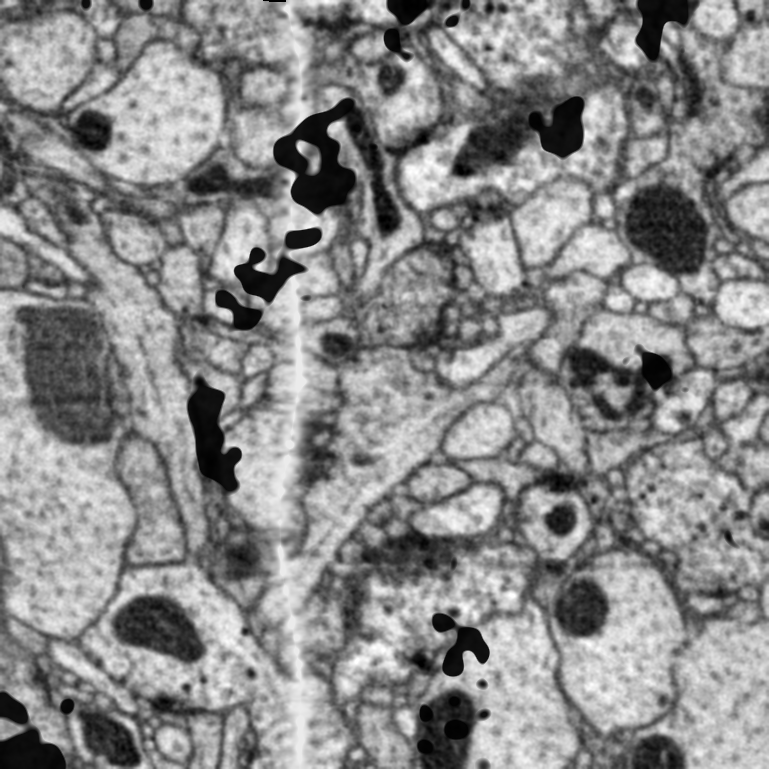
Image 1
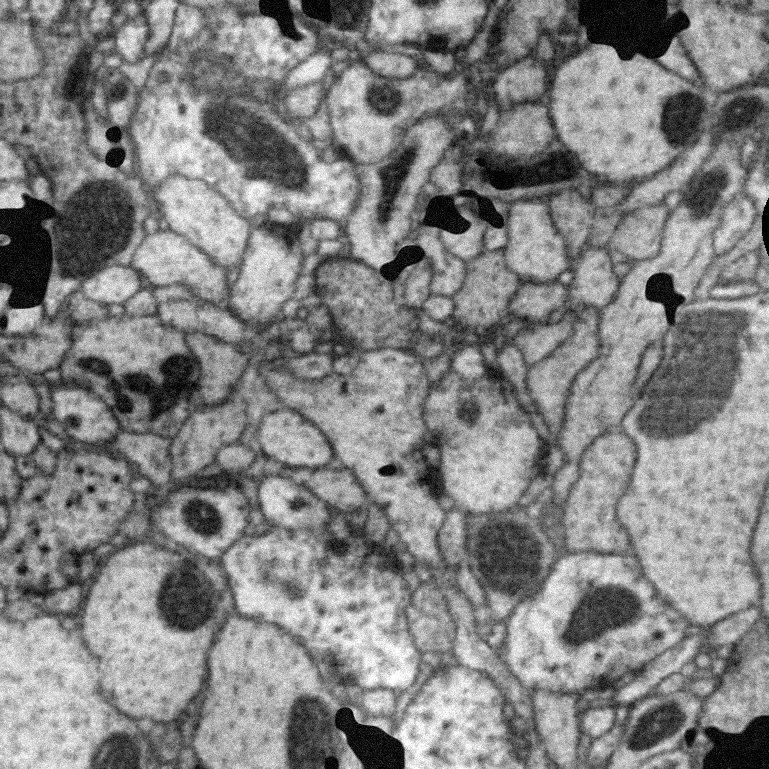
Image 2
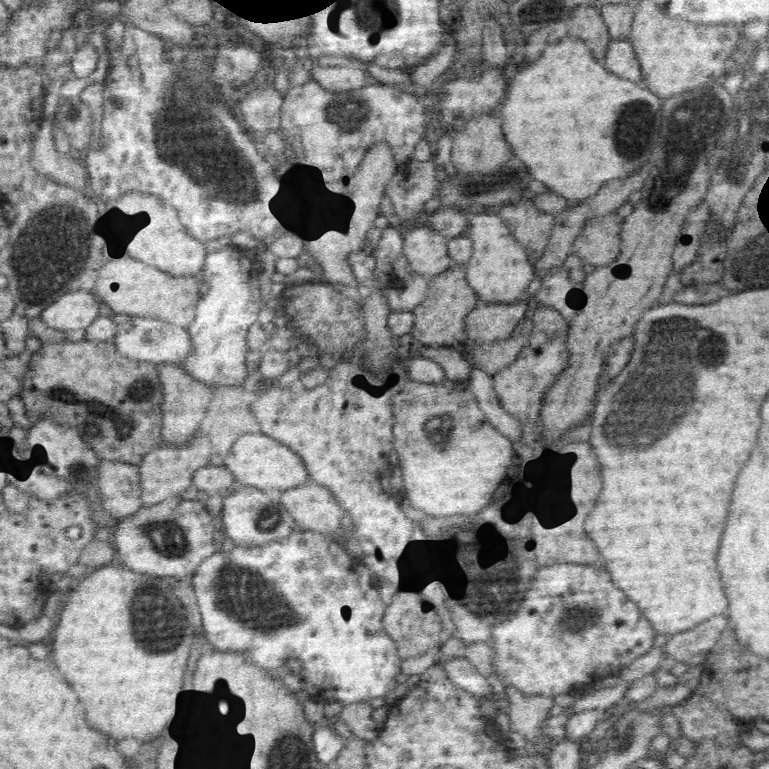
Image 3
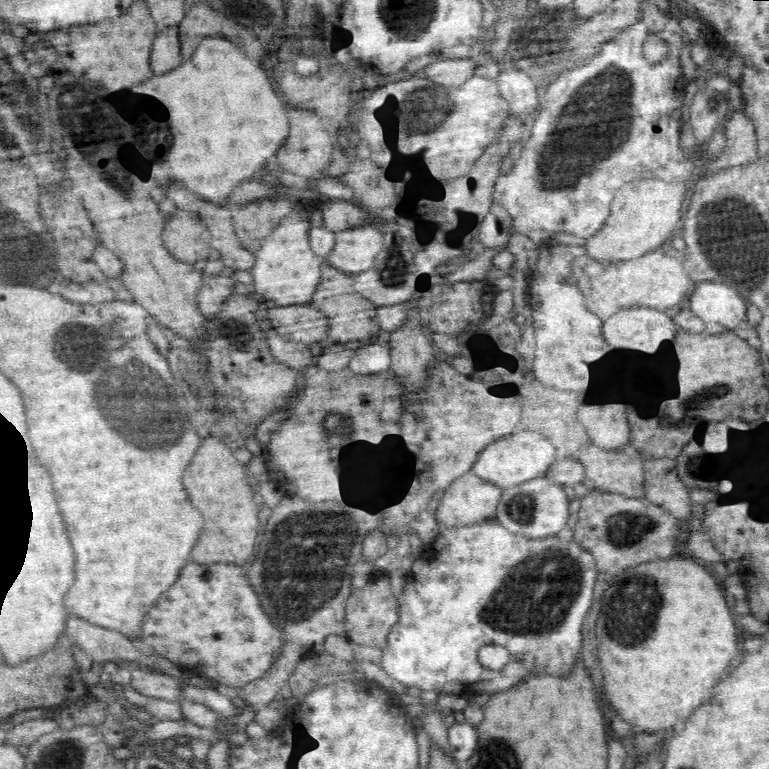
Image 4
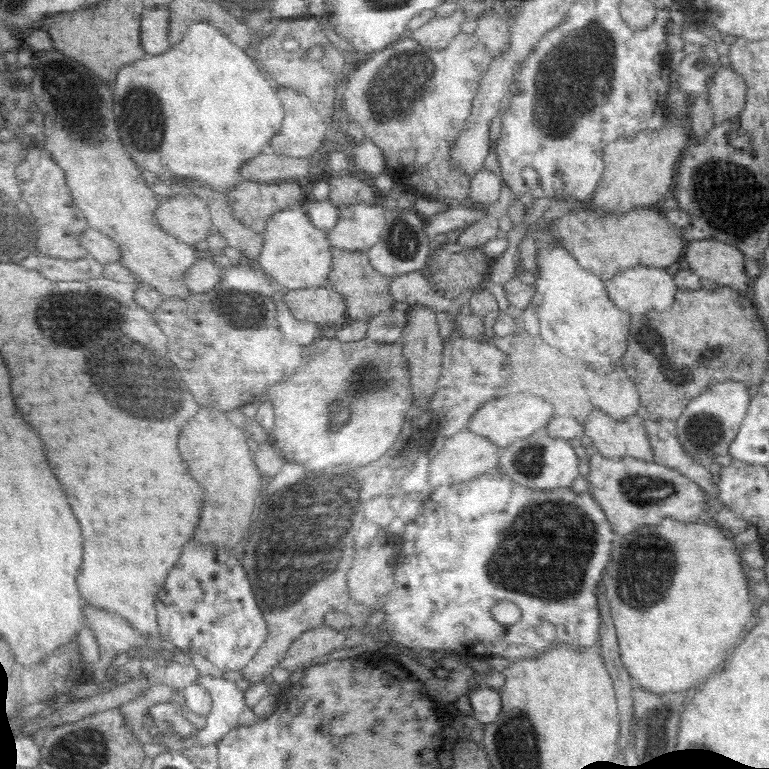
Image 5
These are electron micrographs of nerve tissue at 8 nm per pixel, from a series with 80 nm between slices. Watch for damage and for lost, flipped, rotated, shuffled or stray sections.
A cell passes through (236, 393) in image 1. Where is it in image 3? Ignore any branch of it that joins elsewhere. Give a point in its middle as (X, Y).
(521, 388)

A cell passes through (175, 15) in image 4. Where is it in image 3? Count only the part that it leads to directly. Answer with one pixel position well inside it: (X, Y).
(617, 18)

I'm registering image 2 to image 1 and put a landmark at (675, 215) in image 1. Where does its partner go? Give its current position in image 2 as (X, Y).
(88, 217)

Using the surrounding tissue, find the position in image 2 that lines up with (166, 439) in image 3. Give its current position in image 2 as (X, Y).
(198, 413)

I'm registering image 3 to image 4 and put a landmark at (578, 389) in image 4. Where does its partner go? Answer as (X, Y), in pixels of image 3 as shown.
(206, 394)

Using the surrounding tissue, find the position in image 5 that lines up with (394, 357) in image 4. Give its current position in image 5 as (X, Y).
(403, 329)

